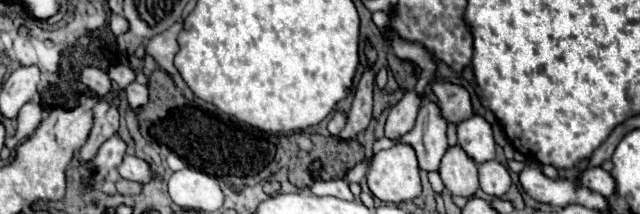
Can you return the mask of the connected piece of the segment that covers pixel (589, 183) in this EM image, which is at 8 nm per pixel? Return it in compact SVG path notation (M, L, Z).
M588 167L588 169L580 171L578 181L580 181L580 185L584 185L604 197L612 195L612 187L614 187L612 175L608 175L608 171L604 171L602 167Z

